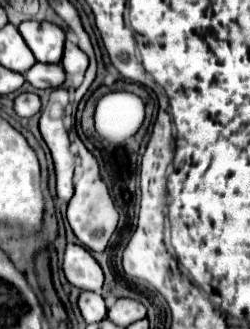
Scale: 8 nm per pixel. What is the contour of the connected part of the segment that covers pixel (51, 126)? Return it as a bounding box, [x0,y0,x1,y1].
[40,87,74,201]

